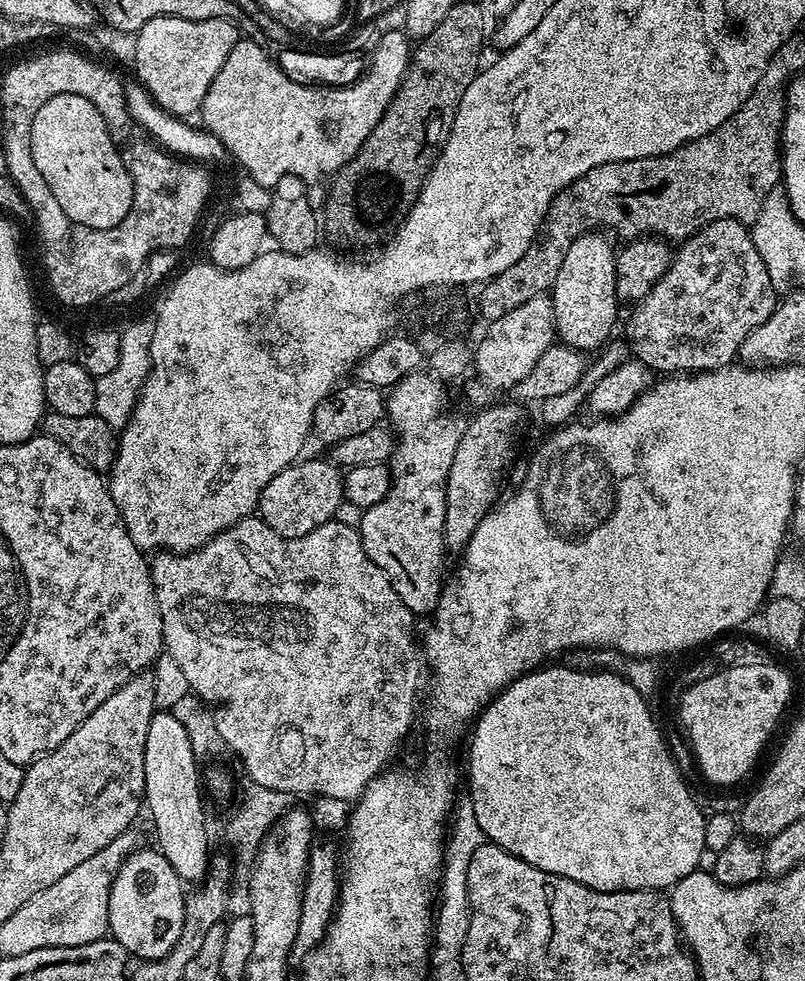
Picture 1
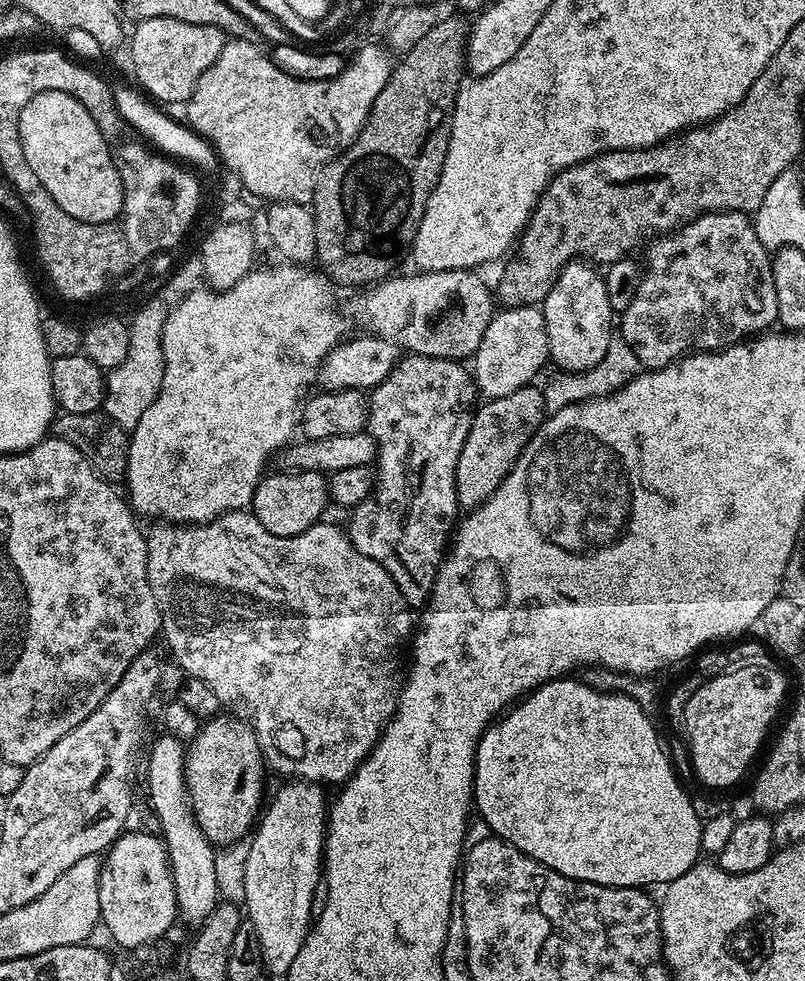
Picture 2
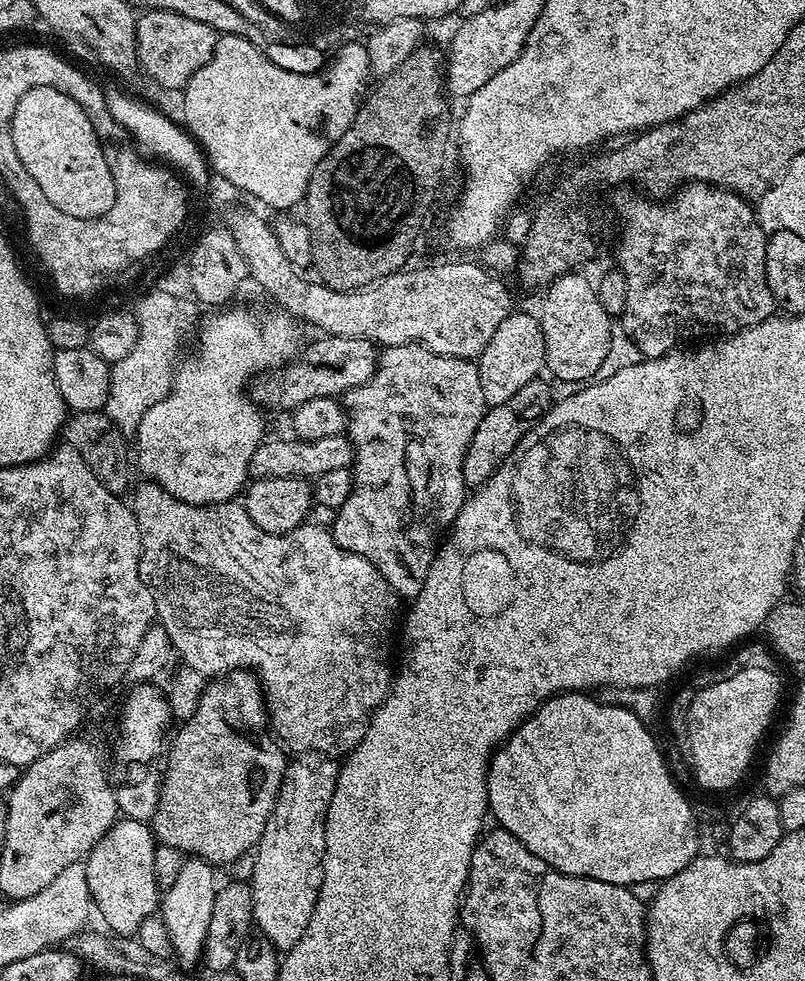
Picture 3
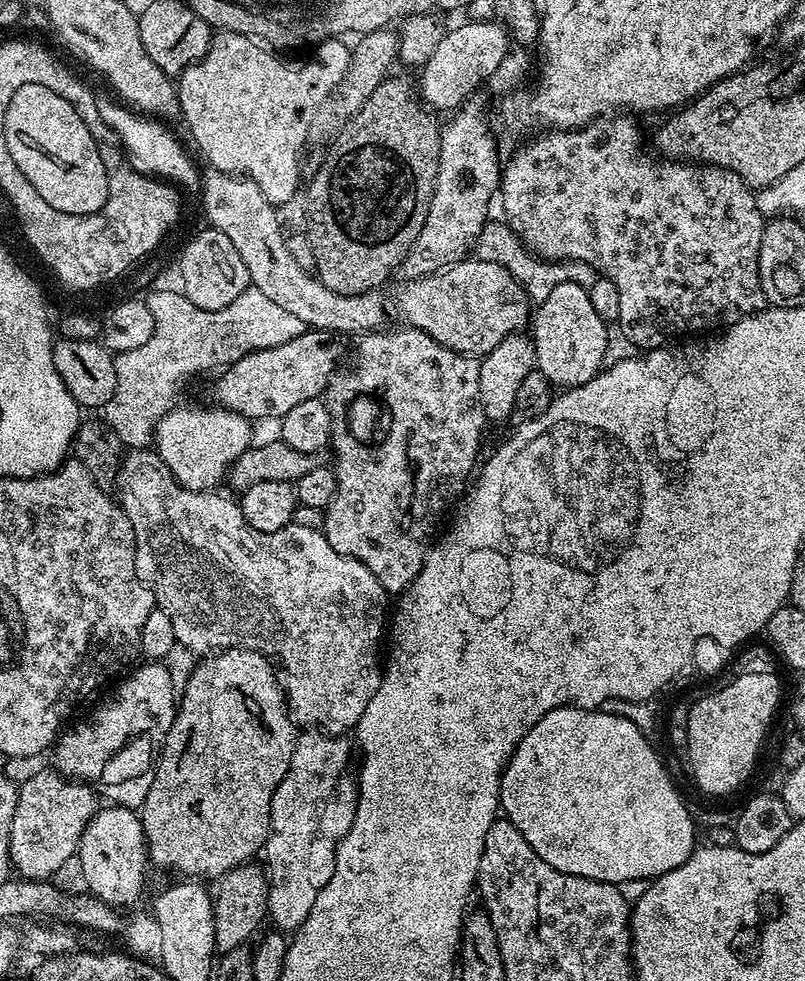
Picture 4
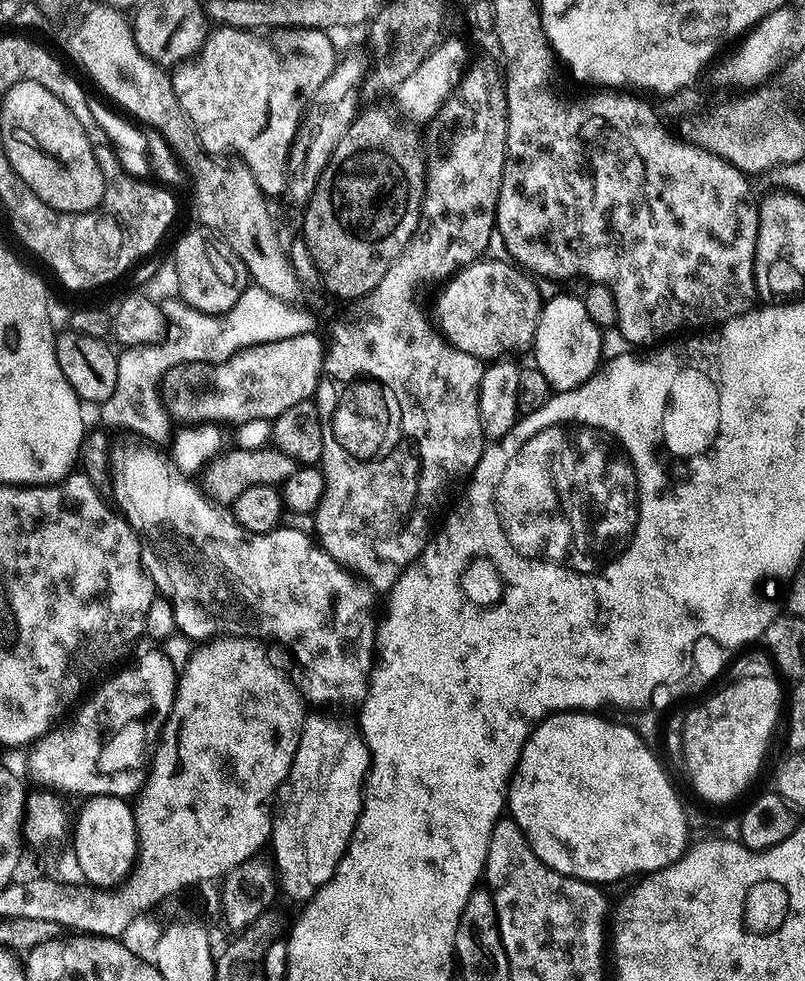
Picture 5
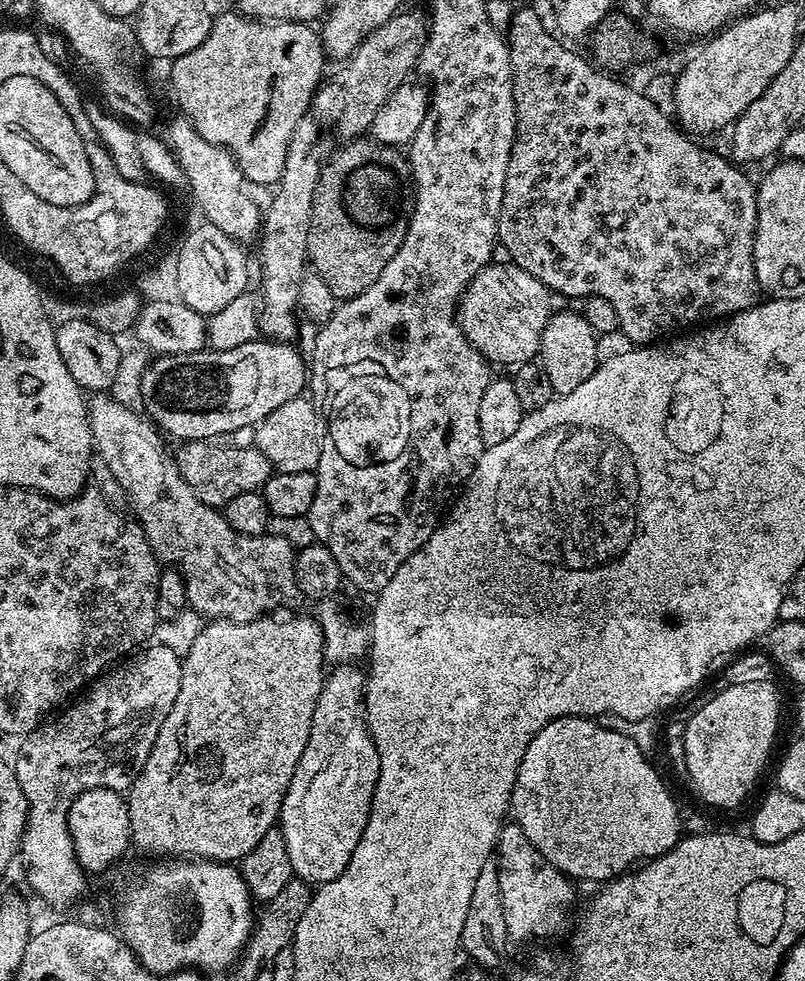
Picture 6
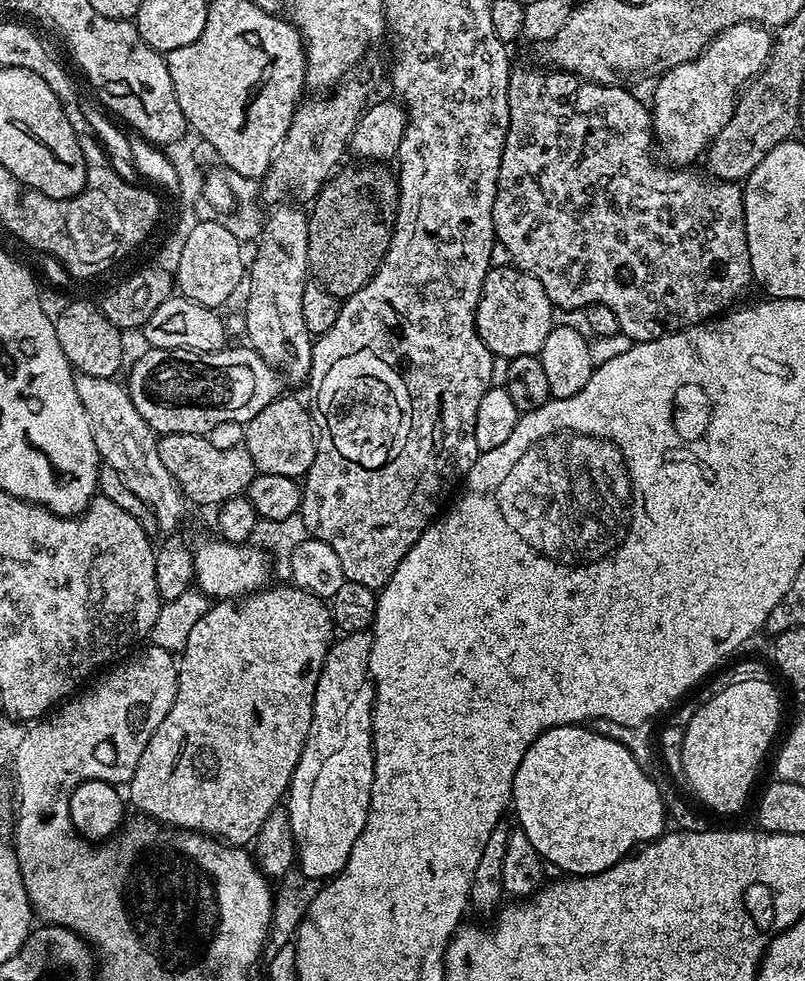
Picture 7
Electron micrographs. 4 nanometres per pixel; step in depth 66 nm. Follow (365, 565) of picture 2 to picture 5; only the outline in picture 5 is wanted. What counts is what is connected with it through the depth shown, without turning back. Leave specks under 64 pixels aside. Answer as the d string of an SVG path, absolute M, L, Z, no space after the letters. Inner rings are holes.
M128 438L132 440L120 440L111 445L110 455L112 457L112 495L111 499L114 501L115 507L118 509L121 516L127 520L129 526L136 531L137 536L140 537L141 549L140 549L140 557L144 562L144 569L147 570L148 576L151 577L152 583L156 585L157 589L163 595L167 596L169 600L172 602L172 609L174 610L174 618L176 619L176 627L179 629L181 633L184 633L185 636L191 637L193 641L203 642L209 638L215 638L221 634L231 634L233 636L246 636L249 638L265 638L264 636L273 636L276 640L296 640L300 639L300 662L304 666L304 684L303 687L306 689L306 696L309 701L317 700L318 703L324 704L327 700L356 700L355 702L363 701L364 695L368 692L368 677L372 674L372 666L374 663L374 649L376 647L376 637L374 635L374 629L378 624L378 616L377 613L372 613L368 607L372 604L372 596L374 597L373 589L369 588L367 584L364 583L363 580L352 575L348 569L343 568L342 565L338 563L334 558L330 558L330 554L324 551L323 548L320 547L319 543L314 542L313 537L306 533L303 533L299 530L290 529L285 526L278 526L272 532L251 532L250 530L246 530L242 526L238 526L238 522L234 518L234 514L227 508L225 505L217 504L208 499L207 496L204 495L201 485L199 483L196 484L194 479L190 478L189 473L180 471L179 466L177 466L176 461L169 458L167 455L164 456L159 447L155 444L149 444L147 442L141 442L136 438Z

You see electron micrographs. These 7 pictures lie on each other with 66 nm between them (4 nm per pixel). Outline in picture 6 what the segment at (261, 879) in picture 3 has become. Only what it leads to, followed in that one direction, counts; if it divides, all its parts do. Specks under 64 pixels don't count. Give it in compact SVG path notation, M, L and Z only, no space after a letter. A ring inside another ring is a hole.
M355 663L336 664L333 672L331 669L325 675L318 702L314 706L306 750L302 750L302 758L294 770L294 778L290 778L286 798L282 798L280 807L278 827L286 838L286 854L290 854L290 866L299 879L313 886L330 882L338 878L342 870L346 870L354 854L354 846L358 846L358 838L362 838L362 830L366 830L380 773L378 750L368 732L368 719L364 717L366 676L356 667Z

